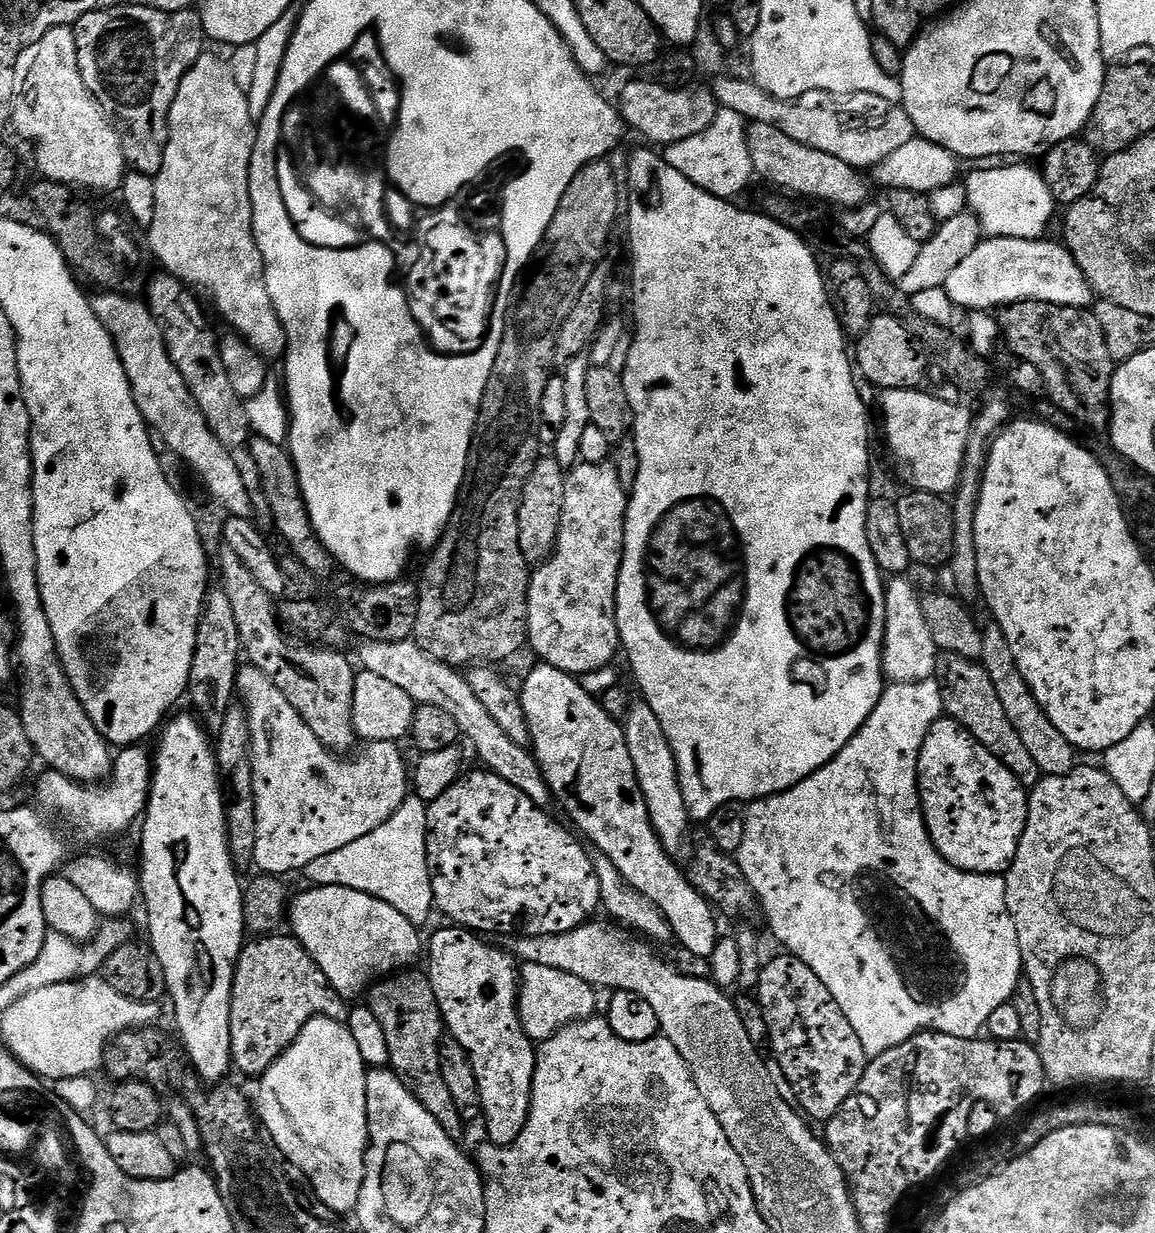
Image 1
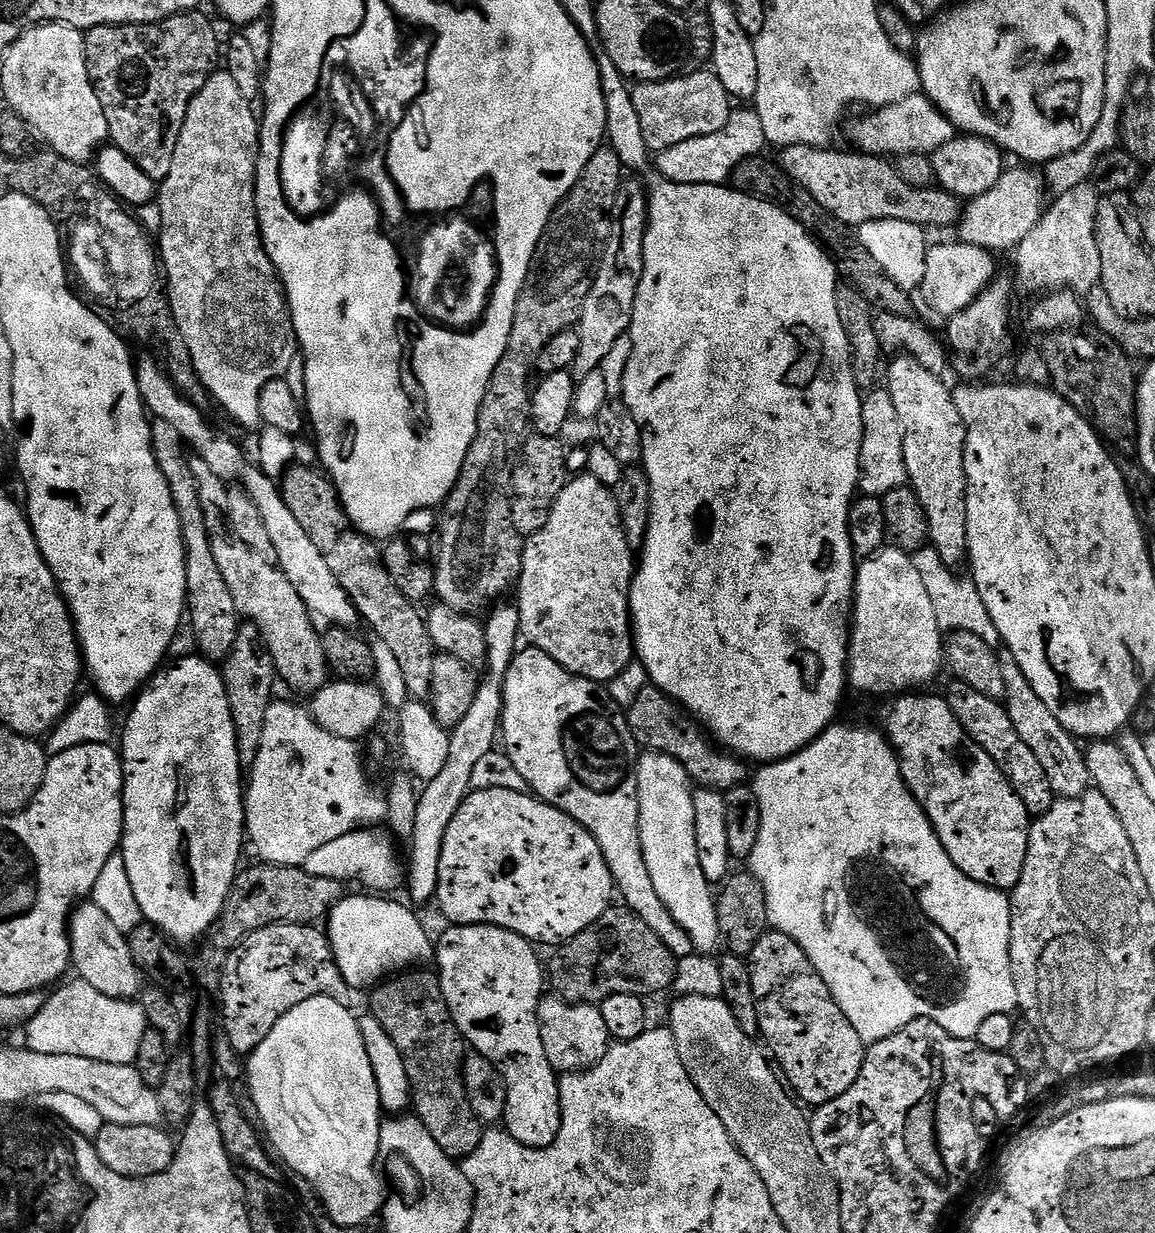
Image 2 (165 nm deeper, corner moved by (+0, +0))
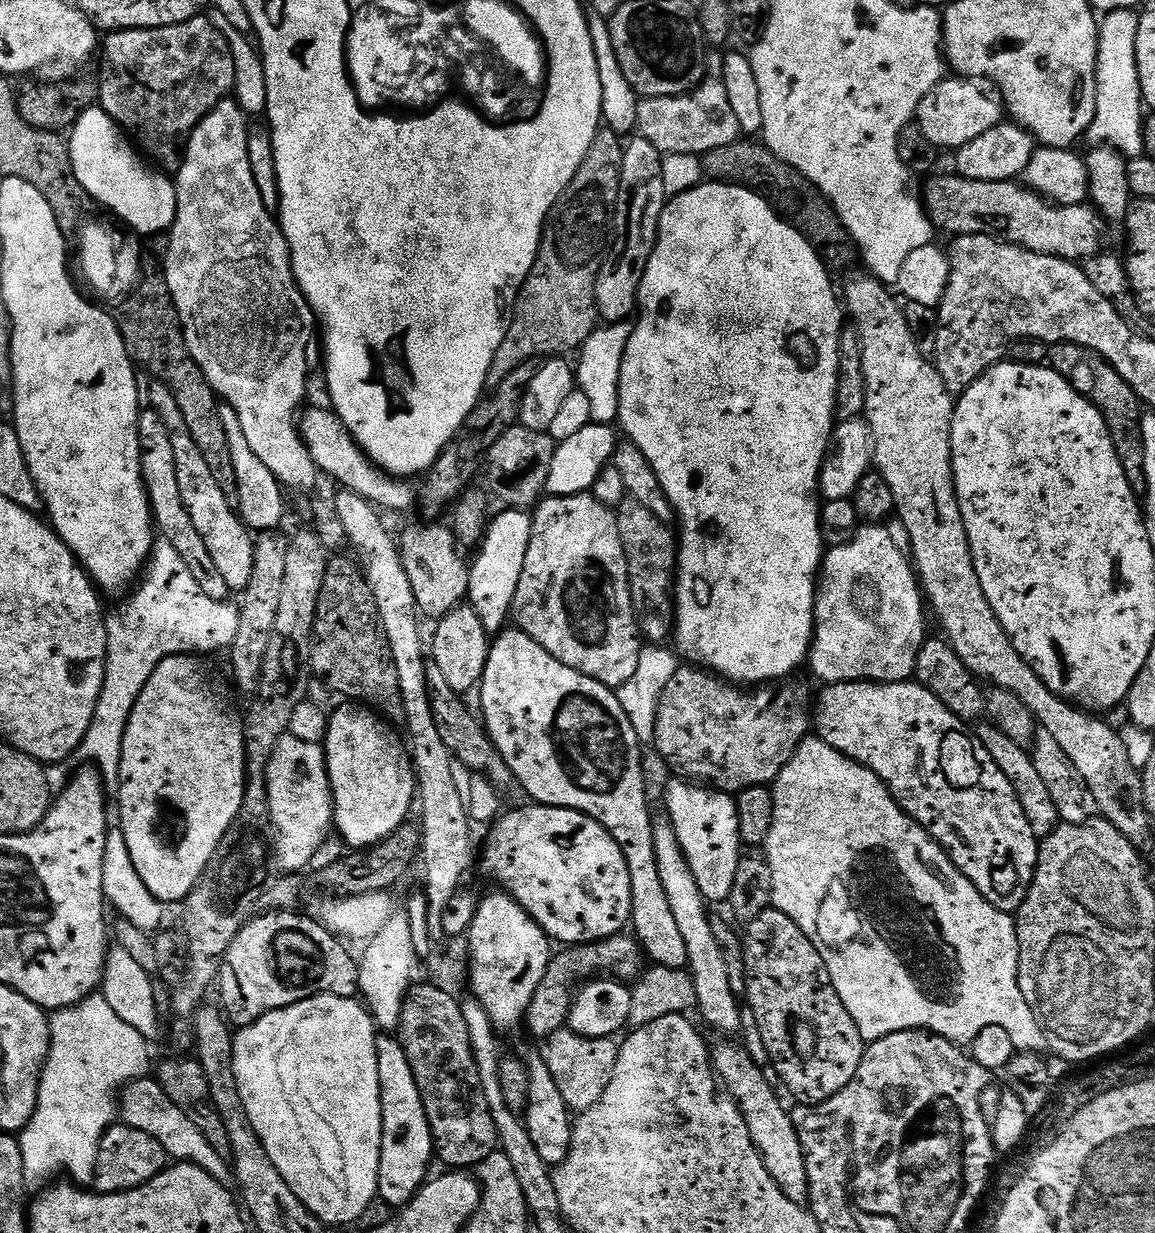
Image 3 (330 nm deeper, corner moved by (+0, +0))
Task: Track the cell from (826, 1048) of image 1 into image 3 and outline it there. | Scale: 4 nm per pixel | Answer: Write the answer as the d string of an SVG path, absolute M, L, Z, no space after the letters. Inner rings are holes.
M768 907L758 918L747 921L743 929L744 977L746 978L746 1004L752 1007L756 1019L756 1032L764 1043L764 1052L772 1063L771 1071L780 1075L782 1083L796 1100L807 1106L825 1104L834 1094L841 1092L854 1078L864 1057L866 1042L854 1026L854 1018L842 1006L838 990L830 978L830 970L818 954L814 942L798 930L794 918L786 918L777 908Z

